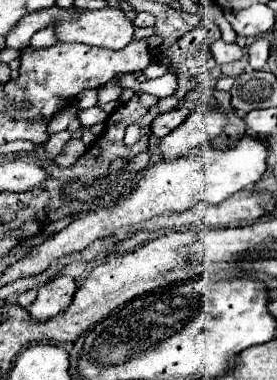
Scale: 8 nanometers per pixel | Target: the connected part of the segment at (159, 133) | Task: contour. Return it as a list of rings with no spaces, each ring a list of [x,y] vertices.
[[[173,109],[169,113],[159,115],[153,123],[151,123],[151,133],[159,139],[163,139],[165,135],[169,135],[175,127],[179,127],[185,119],[187,119],[189,111],[187,109]]]

